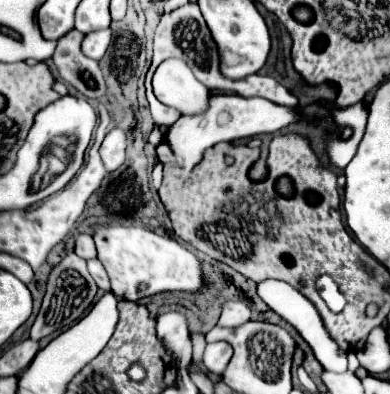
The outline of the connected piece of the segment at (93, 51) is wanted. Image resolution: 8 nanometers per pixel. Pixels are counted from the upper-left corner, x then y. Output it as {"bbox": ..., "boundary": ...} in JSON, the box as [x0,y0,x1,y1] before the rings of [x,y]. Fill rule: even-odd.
{"bbox":[82,29,112,61],"boundary":[[[100,29],[100,31],[92,31],[84,37],[82,41],[82,51],[86,57],[92,57],[96,61],[100,61],[110,45],[112,39],[112,31],[110,29]]]}

